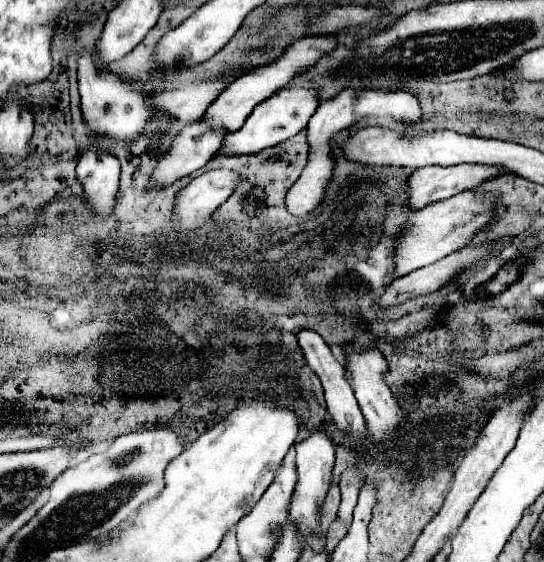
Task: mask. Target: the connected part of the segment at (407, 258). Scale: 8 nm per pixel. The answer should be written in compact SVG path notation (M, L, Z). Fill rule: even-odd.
M470 190L460 192L448 200L432 202L422 210L414 212L402 230L398 244L396 244L396 276L410 274L418 268L424 268L460 248L464 248L470 238L494 222L492 214L492 196L490 194L474 194Z

